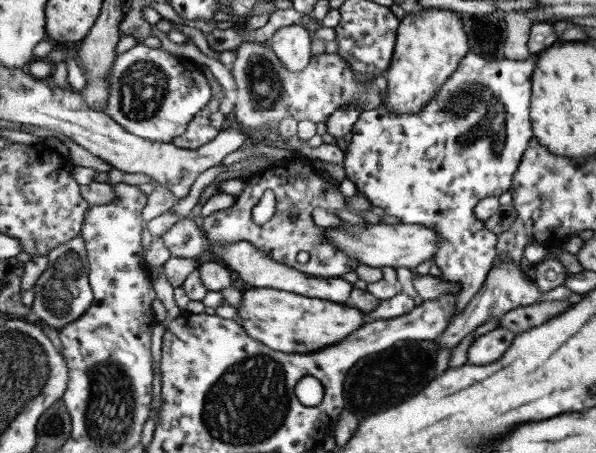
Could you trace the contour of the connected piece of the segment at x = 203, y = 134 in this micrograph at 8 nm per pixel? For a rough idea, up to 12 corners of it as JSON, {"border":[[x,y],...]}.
{"border":[[217,99],[193,115],[185,132],[170,142],[194,150],[219,131],[208,115],[217,111]]}

